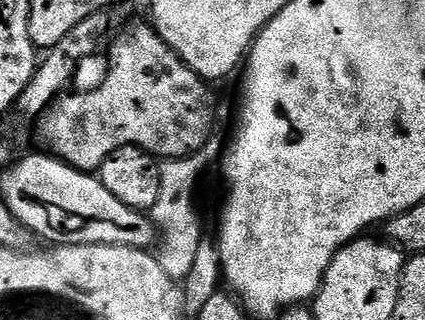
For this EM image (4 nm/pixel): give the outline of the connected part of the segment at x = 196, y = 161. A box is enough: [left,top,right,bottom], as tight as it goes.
[148,142,220,282]

